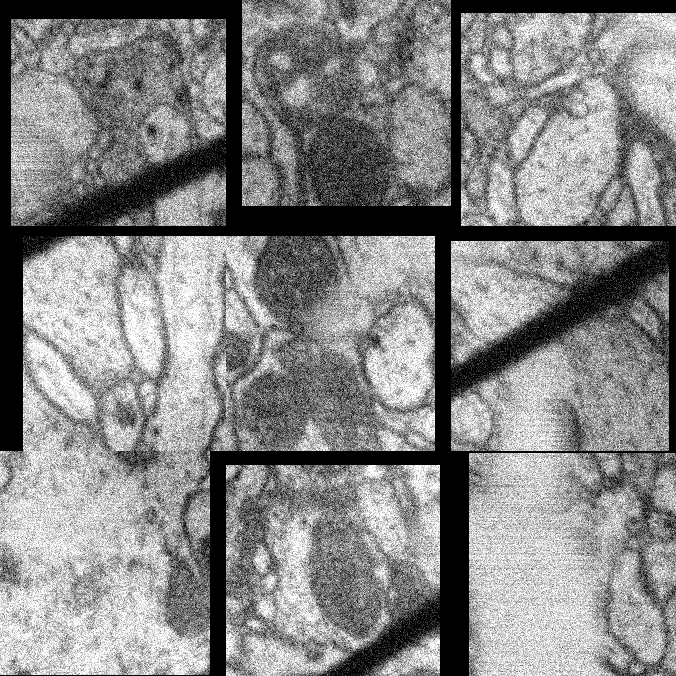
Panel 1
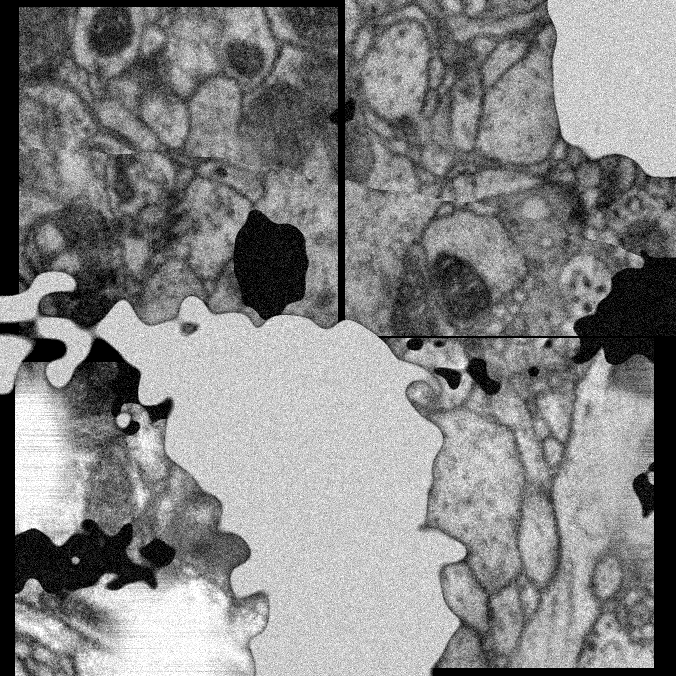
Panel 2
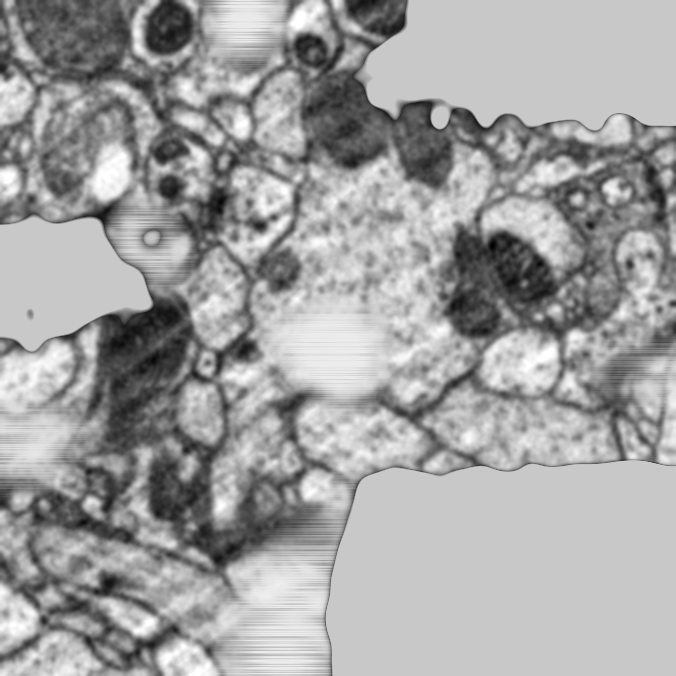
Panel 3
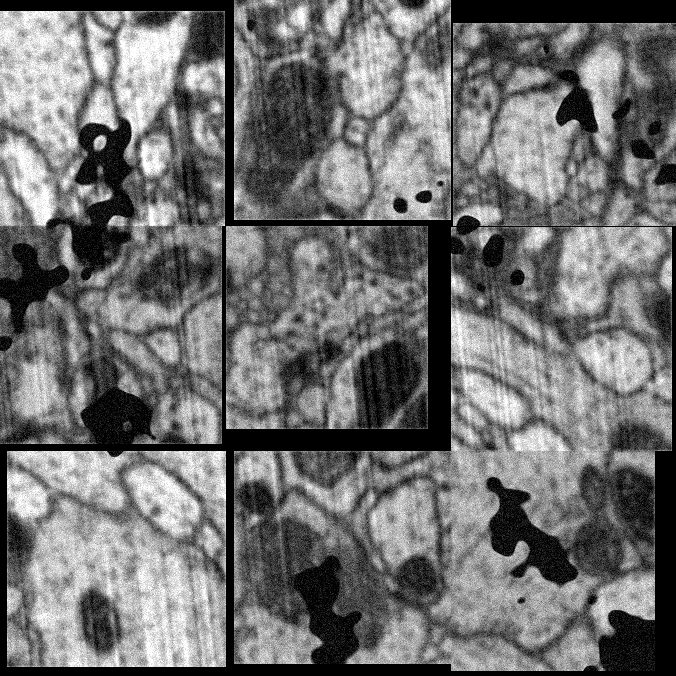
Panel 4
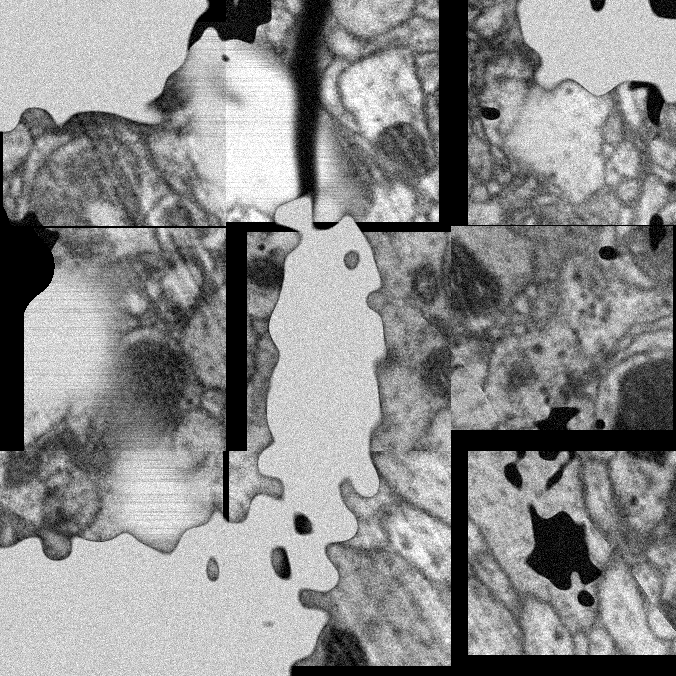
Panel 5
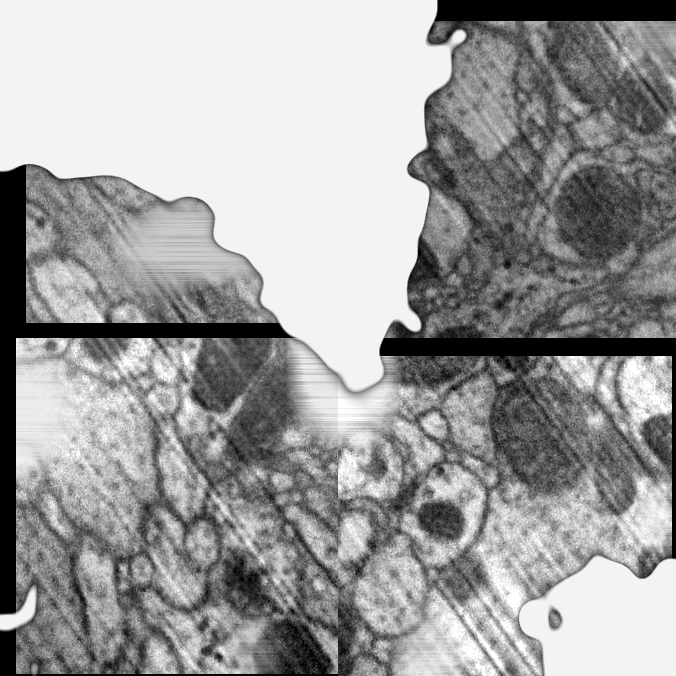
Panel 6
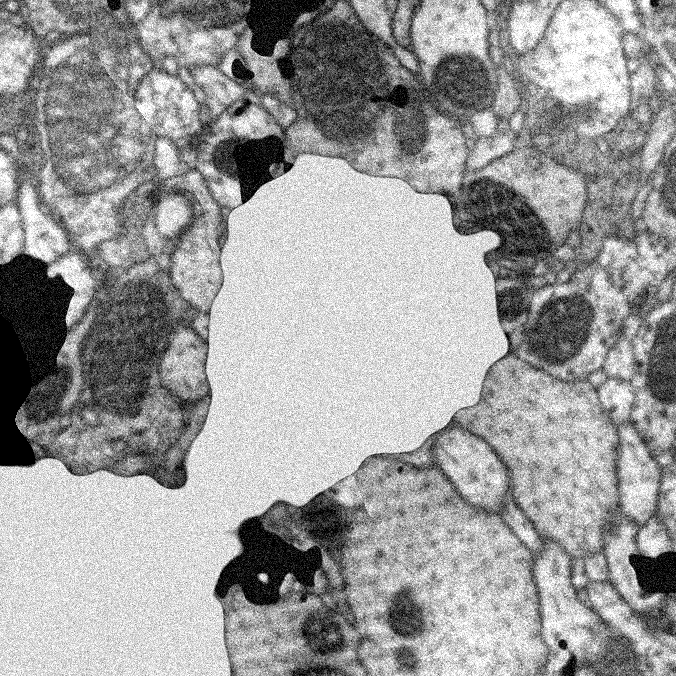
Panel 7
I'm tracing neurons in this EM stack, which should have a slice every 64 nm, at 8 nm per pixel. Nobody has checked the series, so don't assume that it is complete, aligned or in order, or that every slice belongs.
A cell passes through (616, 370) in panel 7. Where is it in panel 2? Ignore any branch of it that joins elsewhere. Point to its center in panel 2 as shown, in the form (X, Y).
(556, 407)

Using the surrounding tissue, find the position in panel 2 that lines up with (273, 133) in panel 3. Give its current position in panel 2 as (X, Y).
(206, 142)

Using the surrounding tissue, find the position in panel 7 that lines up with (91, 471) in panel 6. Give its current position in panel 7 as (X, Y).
(546, 465)

